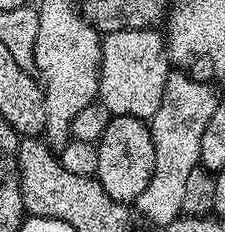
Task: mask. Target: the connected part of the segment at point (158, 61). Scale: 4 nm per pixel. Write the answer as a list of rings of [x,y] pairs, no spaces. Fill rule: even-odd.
[[[143,28],[118,30],[103,37],[98,100],[112,111],[113,116],[133,116],[148,122],[158,106],[162,106],[170,61],[165,37],[158,33],[156,28]]]

